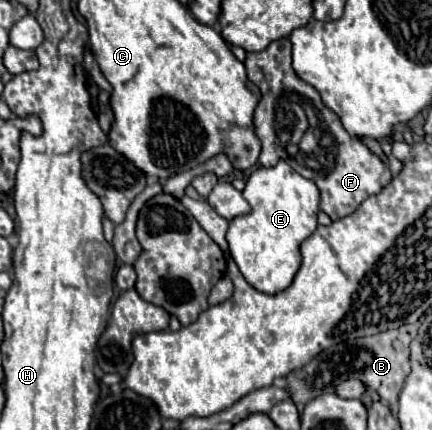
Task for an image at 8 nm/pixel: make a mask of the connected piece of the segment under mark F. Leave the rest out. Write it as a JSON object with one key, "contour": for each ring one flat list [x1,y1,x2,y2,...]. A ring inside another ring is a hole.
{"contour":[[281,38,281,40,271,42,263,52,249,52,247,60,245,60,245,68,247,68,249,80,261,90,261,100,259,100,259,104,255,108,255,116,253,116,255,134,263,144,261,156,257,160,259,166,271,168,279,160,287,162,297,174,311,180,319,188,321,210,331,220,339,220,339,218,349,216,351,212,355,212,359,208,359,204,365,198,379,194,391,182,393,176,391,176,389,166,385,166,375,154,371,154,369,148,359,138,351,138,347,134,347,130,343,128,341,120,337,118,337,114,331,112,323,104,319,92,295,74,295,70,291,66,291,42,289,42,289,38]]}

